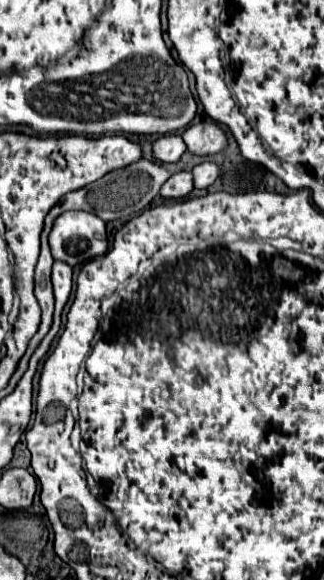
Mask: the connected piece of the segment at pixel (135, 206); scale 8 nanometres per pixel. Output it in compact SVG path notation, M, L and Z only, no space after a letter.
M137 160L133 164L129 164L127 168L119 168L115 172L105 174L101 180L95 180L91 184L87 184L85 188L67 192L47 214L45 218L45 228L41 232L41 254L39 254L39 262L35 266L35 270L51 270L53 266L53 256L49 252L49 244L47 244L47 236L51 232L51 226L55 222L55 218L67 210L85 210L91 212L95 216L99 216L103 222L111 222L111 220L129 220L131 216L139 214L141 210L145 210L151 200L159 194L159 186L169 178L171 174L161 168L157 162L151 160Z

